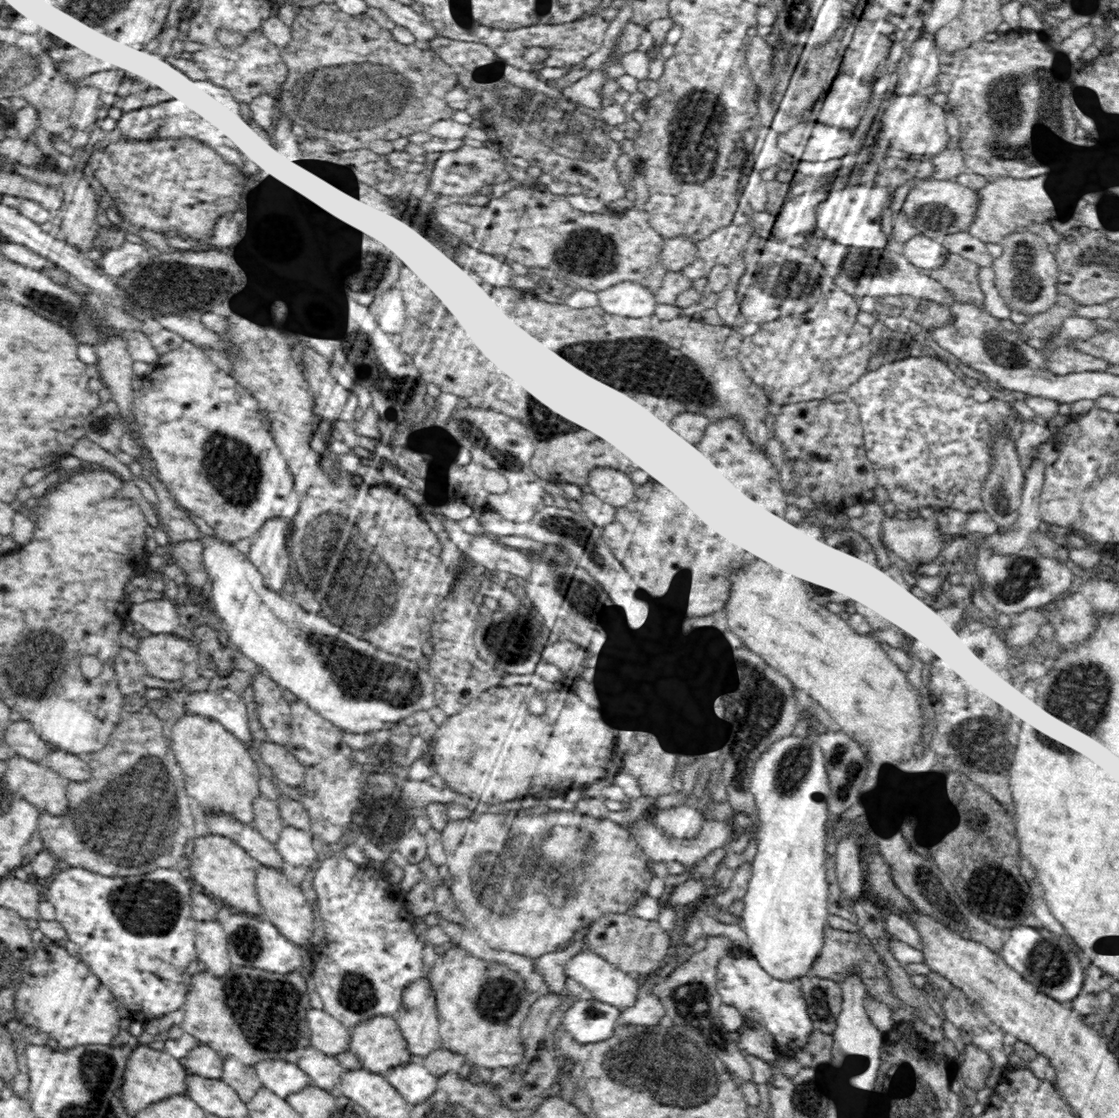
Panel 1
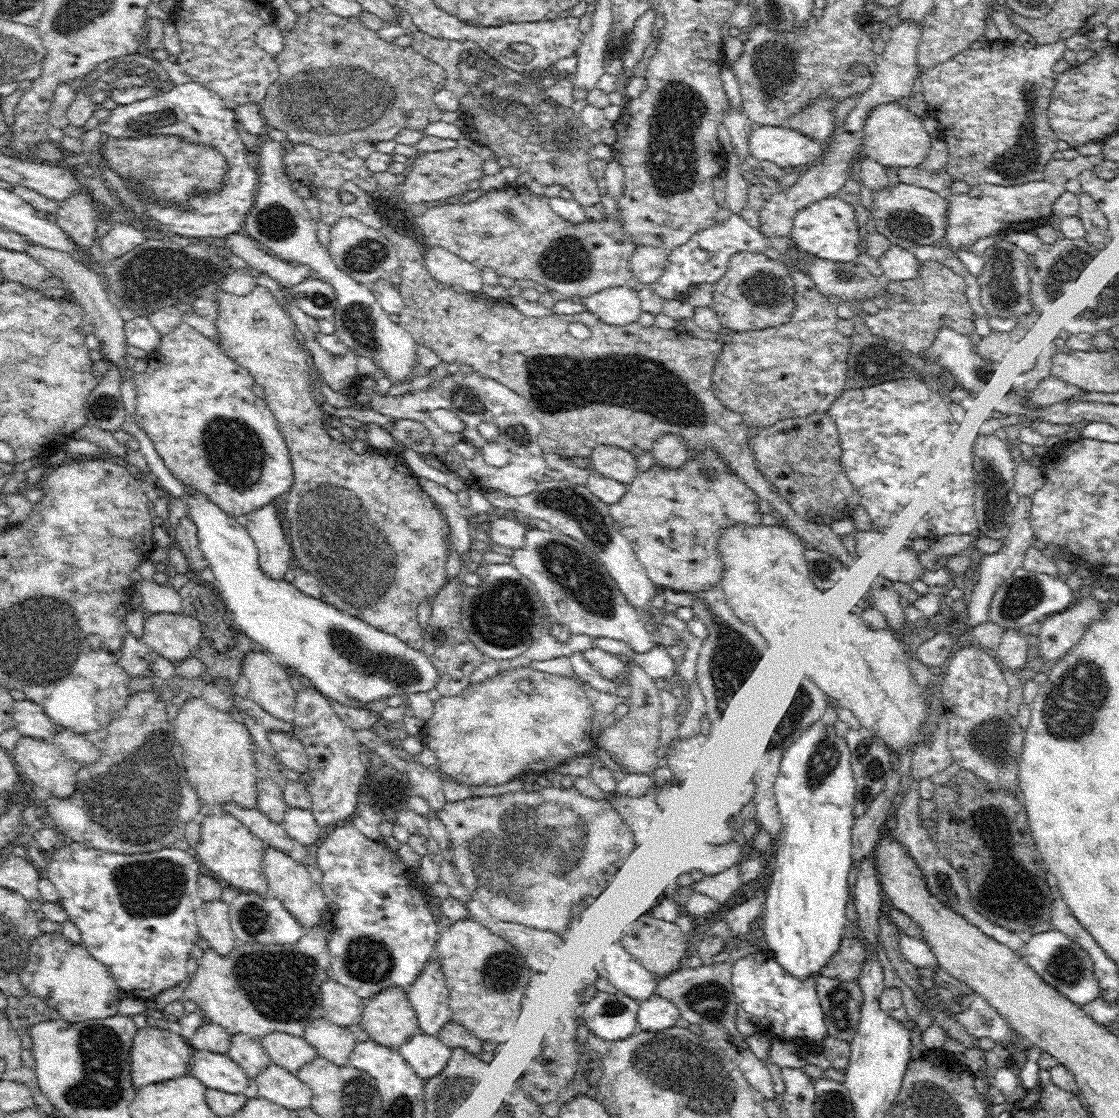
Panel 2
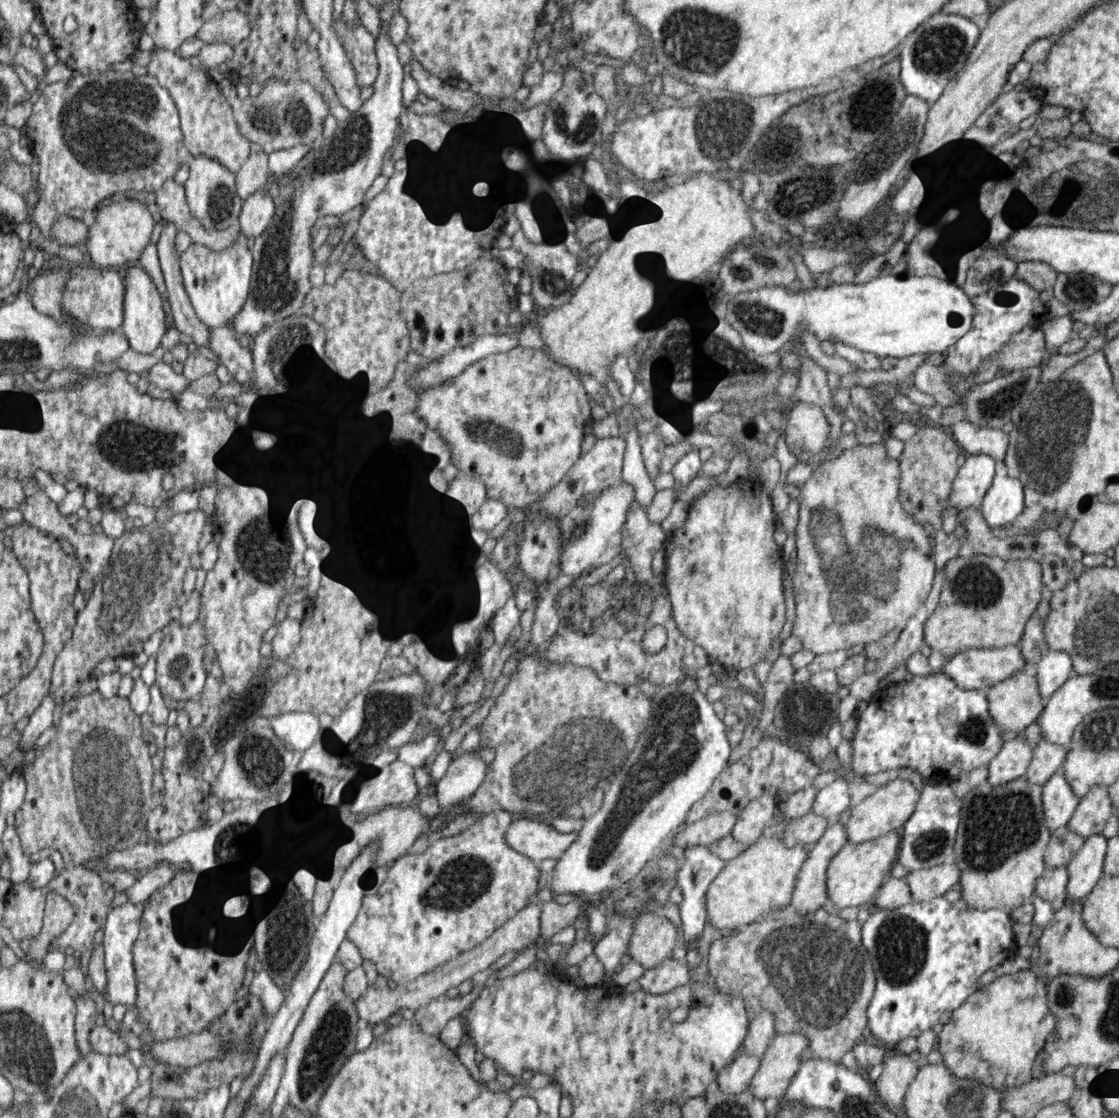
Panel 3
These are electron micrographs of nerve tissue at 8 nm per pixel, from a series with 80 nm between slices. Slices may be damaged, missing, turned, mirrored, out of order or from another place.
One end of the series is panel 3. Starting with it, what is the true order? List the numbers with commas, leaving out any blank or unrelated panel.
3, 1, 2

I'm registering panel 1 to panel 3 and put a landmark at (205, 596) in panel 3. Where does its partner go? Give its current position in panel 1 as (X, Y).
(542, 193)

